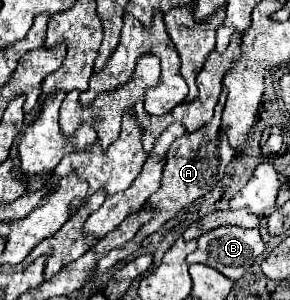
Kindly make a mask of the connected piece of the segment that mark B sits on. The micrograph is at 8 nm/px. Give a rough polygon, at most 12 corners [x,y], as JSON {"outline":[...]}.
{"outline":[[214,228],[198,238],[188,264],[230,280],[264,252],[258,228]]}

